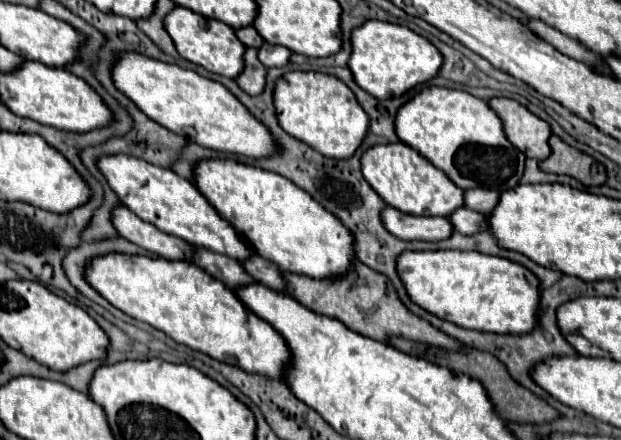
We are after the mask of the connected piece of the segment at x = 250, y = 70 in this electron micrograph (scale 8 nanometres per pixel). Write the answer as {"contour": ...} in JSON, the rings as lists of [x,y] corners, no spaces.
{"contour":[[[248,47],[246,49],[246,67],[244,67],[244,73],[240,73],[240,77],[236,77],[238,85],[244,91],[248,91],[250,95],[258,95],[258,93],[264,91],[266,73],[268,73],[268,69],[260,63],[258,49]]]}

